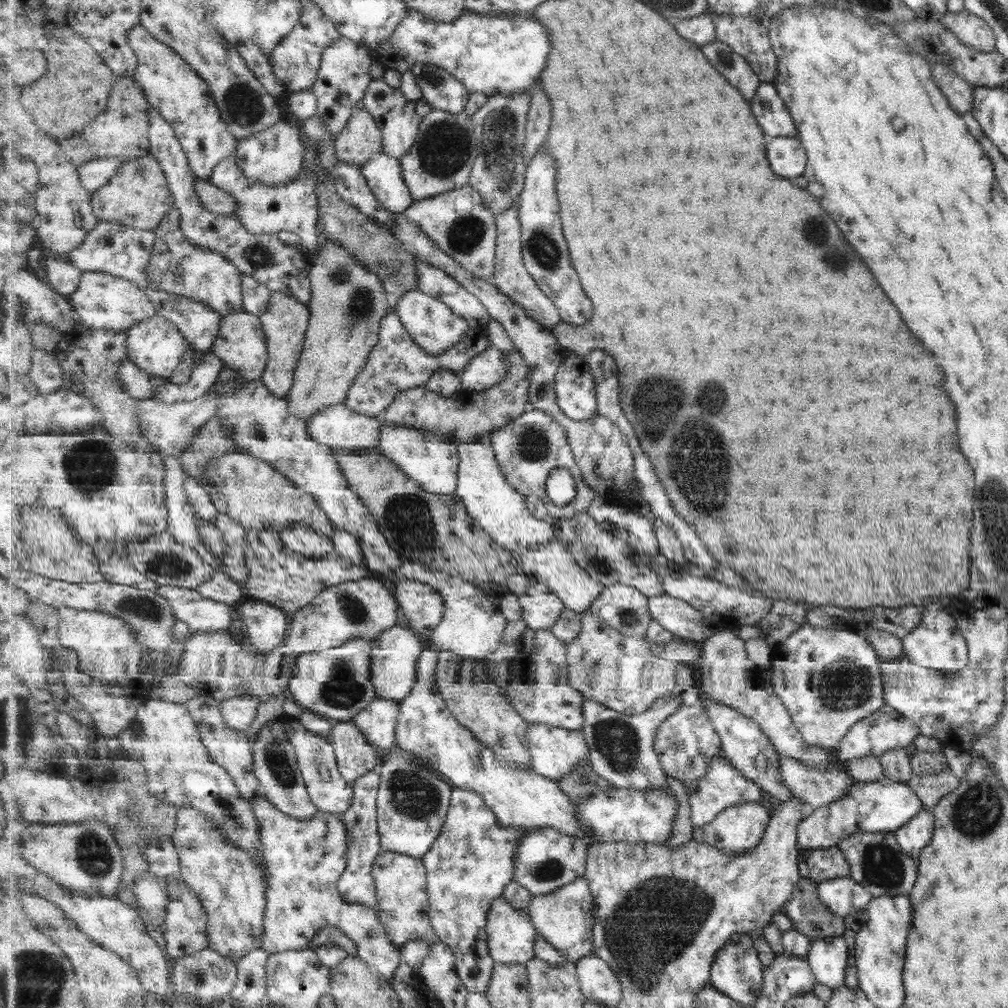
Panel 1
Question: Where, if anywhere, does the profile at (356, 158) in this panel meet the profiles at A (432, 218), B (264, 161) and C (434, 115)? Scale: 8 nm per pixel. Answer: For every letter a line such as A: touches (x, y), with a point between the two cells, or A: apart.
A: apart
B: apart
C: apart

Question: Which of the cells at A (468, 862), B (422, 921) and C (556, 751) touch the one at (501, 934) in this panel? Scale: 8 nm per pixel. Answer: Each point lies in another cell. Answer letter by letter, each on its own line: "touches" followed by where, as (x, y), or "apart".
A: touches (487, 929)
B: apart
C: apart

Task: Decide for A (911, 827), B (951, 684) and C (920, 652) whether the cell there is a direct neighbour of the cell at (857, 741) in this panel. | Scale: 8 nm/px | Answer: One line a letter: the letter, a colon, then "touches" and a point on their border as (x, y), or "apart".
A: apart
B: touches (903, 717)
C: apart

